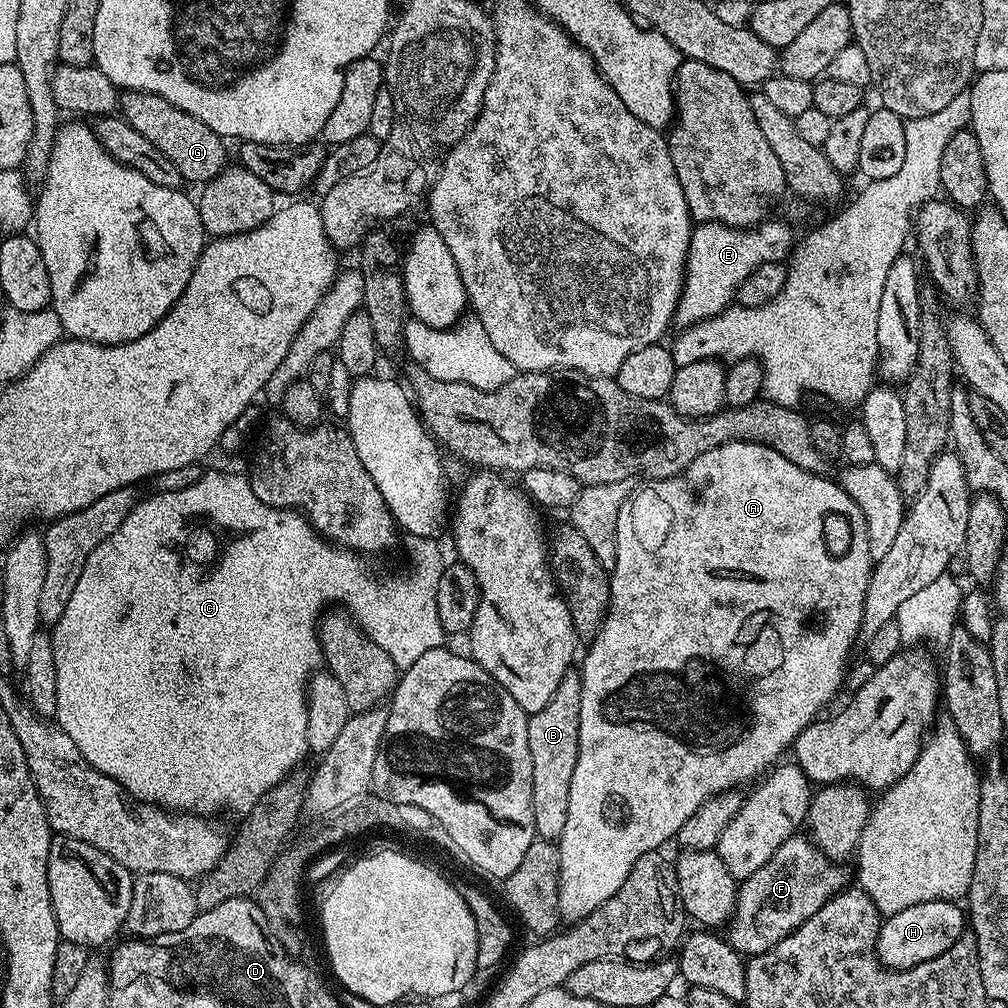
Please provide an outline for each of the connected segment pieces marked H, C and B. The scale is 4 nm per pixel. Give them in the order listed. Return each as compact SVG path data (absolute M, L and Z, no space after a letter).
M951 900L918 902L918 906L906 906L906 910L898 910L898 914L881 923L876 953L886 968L906 970L930 958L938 958L938 954L942 954L942 950L950 950L965 931L966 912L959 903Z
M208 470L205 471L202 479L194 482L194 486L186 486L186 490L156 492L151 495L146 497L145 500L143 497L133 508L131 514L128 515L126 522L122 522L122 526L118 526L118 530L114 530L114 534L110 534L110 538L106 538L106 542L99 544L84 559L82 574L78 574L76 583L72 585L70 602L64 604L64 612L54 625L56 665L58 666L58 706L56 707L54 720L55 723L60 725L60 729L63 732L70 734L70 739L74 741L74 746L78 746L78 750L82 750L82 758L86 758L86 762L90 762L90 766L94 766L94 770L114 778L114 782L121 784L137 800L145 800L147 804L157 804L159 808L165 810L187 812L189 814L213 814L212 812L220 812L223 808L247 810L254 806L254 802L258 802L258 798L262 798L262 794L266 794L266 790L278 786L278 782L282 782L286 777L292 775L294 769L299 765L296 763L303 756L307 757L309 755L308 743L306 742L306 718L308 717L306 685L311 680L312 673L317 671L322 664L318 621L325 609L329 606L339 606L341 609L346 610L348 615L359 624L360 629L371 640L378 642L378 646L382 646L382 650L386 650L386 654L390 654L390 658L398 670L414 666L414 662L418 662L418 658L422 658L422 654L426 654L426 650L434 650L445 643L446 633L442 622L438 618L438 578L442 578L446 567L446 559L444 560L439 546L435 544L437 542L435 539L416 538L411 541L413 543L412 565L409 566L408 573L405 576L388 576L385 580L379 580L374 573L368 572L368 564L364 561L367 559L361 553L351 552L348 548L341 548L339 544L333 544L332 541L324 539L303 514L293 509L266 506L266 502L262 502L262 498L258 498L258 494L254 494L249 477L247 475L239 476L236 472L212 472L212 470Z
M569 670L558 682L550 702L542 710L528 717L528 741L532 763L532 809L537 837L541 840L559 841L566 830L566 810L570 810L570 778L578 762L580 741L580 707L582 682L580 673Z

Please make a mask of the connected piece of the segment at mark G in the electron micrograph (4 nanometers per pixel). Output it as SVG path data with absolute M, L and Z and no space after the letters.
M128 90L119 97L118 108L121 116L134 130L138 130L144 138L150 139L164 157L174 162L183 181L205 184L227 167L227 143L223 137L210 130L200 119L179 110L160 95Z

